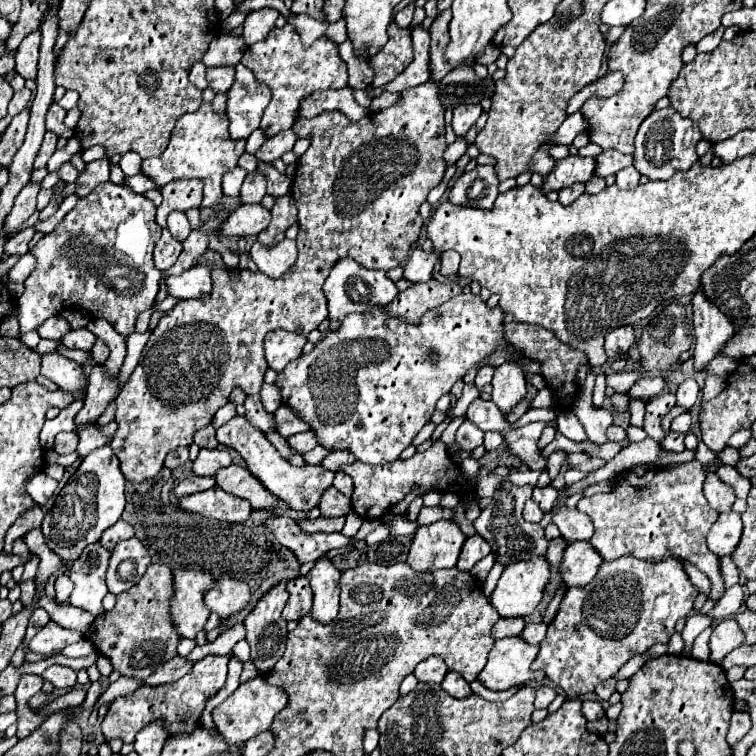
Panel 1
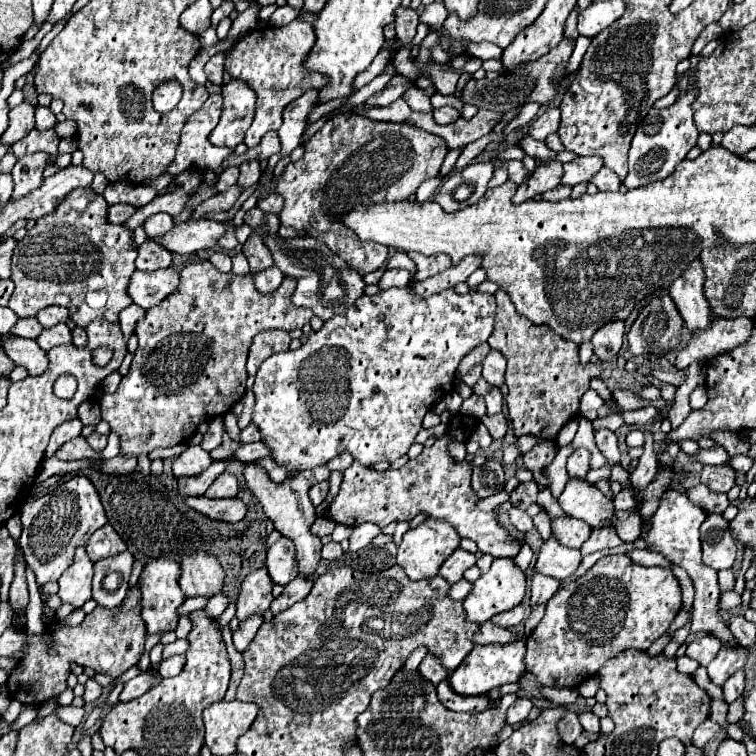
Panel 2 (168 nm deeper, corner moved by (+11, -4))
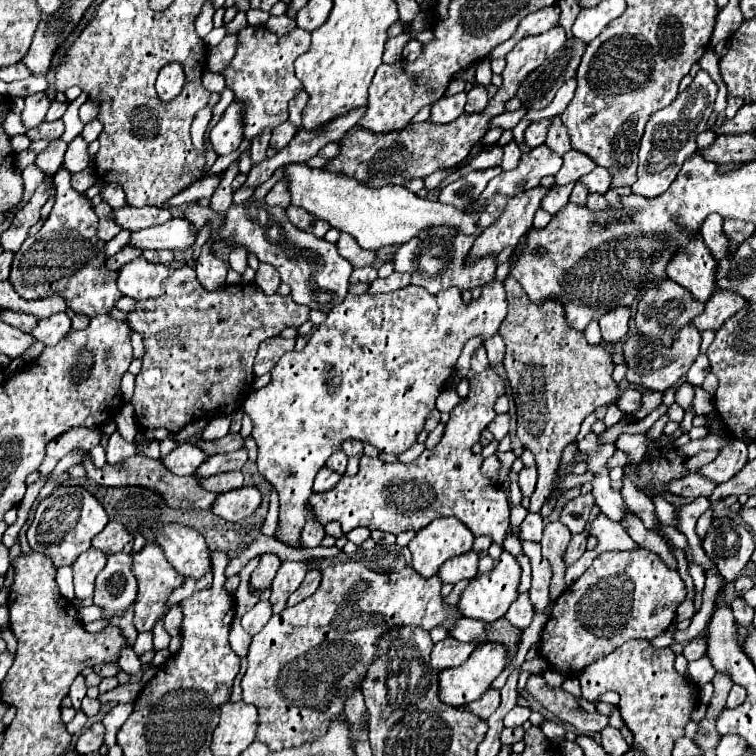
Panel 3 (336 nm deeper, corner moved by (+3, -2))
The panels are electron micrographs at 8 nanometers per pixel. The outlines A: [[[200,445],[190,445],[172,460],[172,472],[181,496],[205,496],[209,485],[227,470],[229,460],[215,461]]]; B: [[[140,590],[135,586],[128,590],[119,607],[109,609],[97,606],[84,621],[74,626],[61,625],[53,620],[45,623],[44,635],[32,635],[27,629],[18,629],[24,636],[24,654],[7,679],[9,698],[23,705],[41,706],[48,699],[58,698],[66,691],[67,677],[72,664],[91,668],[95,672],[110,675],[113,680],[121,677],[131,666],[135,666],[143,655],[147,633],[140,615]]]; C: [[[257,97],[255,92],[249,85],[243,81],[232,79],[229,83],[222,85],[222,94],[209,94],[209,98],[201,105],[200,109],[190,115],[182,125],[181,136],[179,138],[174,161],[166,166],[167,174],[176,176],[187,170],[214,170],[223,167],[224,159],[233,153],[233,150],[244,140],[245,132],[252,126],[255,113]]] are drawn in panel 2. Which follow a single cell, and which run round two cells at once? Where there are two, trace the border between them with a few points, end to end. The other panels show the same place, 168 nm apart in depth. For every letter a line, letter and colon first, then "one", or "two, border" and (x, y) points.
A: two, border (214, 460), (201, 472), (176, 478)
B: one
C: two, border (222, 94), (219, 119), (207, 137), (213, 144), (227, 146), (232, 150)

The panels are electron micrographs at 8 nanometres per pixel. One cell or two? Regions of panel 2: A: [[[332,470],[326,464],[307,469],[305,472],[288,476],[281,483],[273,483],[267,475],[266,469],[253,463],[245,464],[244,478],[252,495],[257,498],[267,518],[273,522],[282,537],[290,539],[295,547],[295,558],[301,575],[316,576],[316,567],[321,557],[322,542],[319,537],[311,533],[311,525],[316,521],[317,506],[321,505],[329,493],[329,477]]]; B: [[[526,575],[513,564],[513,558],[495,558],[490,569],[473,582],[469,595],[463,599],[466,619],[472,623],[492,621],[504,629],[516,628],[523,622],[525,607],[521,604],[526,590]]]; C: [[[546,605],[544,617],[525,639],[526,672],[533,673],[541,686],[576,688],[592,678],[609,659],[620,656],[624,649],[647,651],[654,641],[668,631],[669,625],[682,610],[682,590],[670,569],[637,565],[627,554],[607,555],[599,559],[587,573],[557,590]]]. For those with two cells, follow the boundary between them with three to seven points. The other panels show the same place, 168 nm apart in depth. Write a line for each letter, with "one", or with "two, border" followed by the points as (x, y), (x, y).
A: two, border (327, 481), (315, 482), (307, 491), (308, 498), (316, 507)
B: two, border (520, 604), (503, 612), (498, 612), (489, 619)
C: one

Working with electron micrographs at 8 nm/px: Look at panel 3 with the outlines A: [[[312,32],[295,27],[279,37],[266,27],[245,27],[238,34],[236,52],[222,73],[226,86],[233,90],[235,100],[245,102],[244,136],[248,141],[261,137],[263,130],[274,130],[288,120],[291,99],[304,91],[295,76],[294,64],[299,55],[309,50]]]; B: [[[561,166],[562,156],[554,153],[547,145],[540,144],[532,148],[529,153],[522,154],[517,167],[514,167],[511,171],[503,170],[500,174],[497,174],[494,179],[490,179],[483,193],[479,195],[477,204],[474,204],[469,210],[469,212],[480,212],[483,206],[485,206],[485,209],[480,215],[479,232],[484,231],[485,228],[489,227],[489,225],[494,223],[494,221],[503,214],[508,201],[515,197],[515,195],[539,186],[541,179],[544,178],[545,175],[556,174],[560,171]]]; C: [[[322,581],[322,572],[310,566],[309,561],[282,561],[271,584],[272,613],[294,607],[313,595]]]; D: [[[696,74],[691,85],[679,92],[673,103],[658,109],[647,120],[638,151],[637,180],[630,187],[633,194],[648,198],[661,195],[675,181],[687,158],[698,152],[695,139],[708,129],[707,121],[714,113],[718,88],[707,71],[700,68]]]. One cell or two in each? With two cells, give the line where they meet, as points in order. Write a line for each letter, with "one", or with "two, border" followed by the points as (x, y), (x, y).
A: one
B: one
C: two, border (309, 565), (303, 580), (286, 599), (286, 606)
D: one

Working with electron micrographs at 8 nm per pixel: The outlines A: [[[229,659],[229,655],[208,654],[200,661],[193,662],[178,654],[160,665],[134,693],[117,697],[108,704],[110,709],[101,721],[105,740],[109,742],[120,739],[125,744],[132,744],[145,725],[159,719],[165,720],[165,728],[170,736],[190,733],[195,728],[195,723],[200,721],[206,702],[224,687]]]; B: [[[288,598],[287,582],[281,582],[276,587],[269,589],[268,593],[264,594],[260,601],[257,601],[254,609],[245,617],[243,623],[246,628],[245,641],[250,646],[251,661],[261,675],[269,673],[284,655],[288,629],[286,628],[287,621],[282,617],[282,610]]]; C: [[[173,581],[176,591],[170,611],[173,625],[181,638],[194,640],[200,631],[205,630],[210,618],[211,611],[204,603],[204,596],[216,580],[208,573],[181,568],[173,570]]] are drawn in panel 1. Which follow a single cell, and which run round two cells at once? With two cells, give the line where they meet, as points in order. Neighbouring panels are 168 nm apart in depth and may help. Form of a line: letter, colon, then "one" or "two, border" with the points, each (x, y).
A: two, border (195, 662), (186, 674), (178, 680), (166, 684), (144, 684)
B: one
C: one

